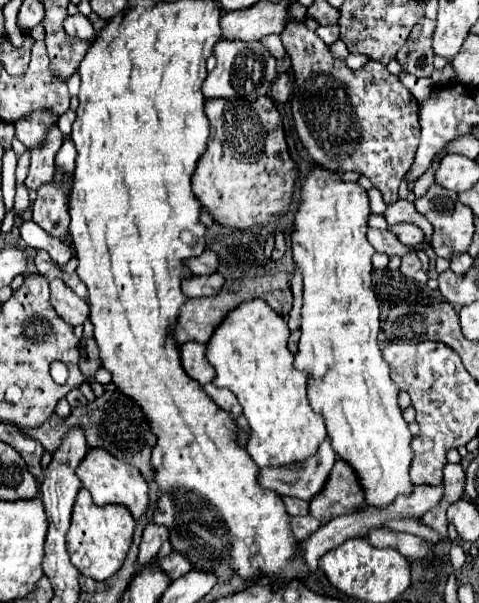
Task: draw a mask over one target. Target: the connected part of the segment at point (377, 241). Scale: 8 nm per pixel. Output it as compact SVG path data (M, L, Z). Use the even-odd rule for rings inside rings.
M372 227L368 229L368 241L372 243L372 247L376 251L382 251L386 255L398 255L398 257L402 257L404 253L408 253L412 249L422 251L422 245L424 245L424 243L420 243L416 247L404 247L390 231L380 231L380 229L372 229Z

